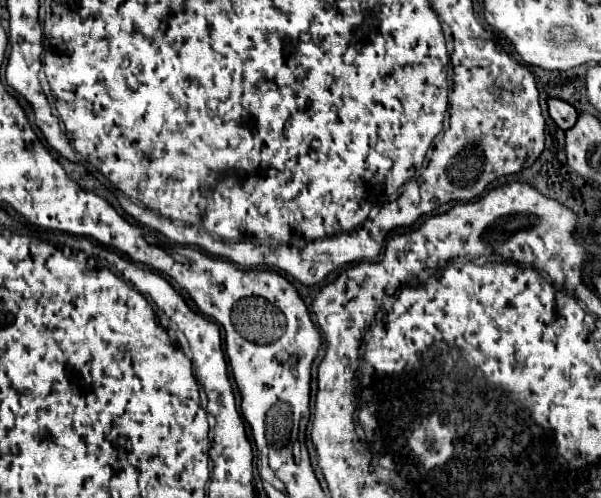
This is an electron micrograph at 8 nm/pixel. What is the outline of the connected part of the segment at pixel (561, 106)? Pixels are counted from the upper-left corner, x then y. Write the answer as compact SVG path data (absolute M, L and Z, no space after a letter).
M549 97L549 99L547 99L547 107L549 107L551 119L553 119L563 131L567 131L567 129L571 129L571 127L575 125L575 121L577 121L577 111L575 111L575 107L569 105L567 101Z

